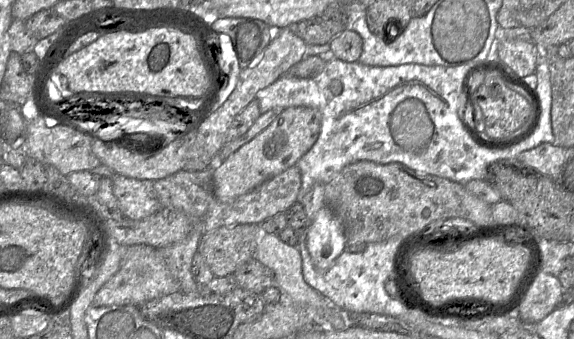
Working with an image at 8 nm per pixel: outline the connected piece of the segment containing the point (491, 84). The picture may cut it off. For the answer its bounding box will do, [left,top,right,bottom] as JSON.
[470,71,537,143]

